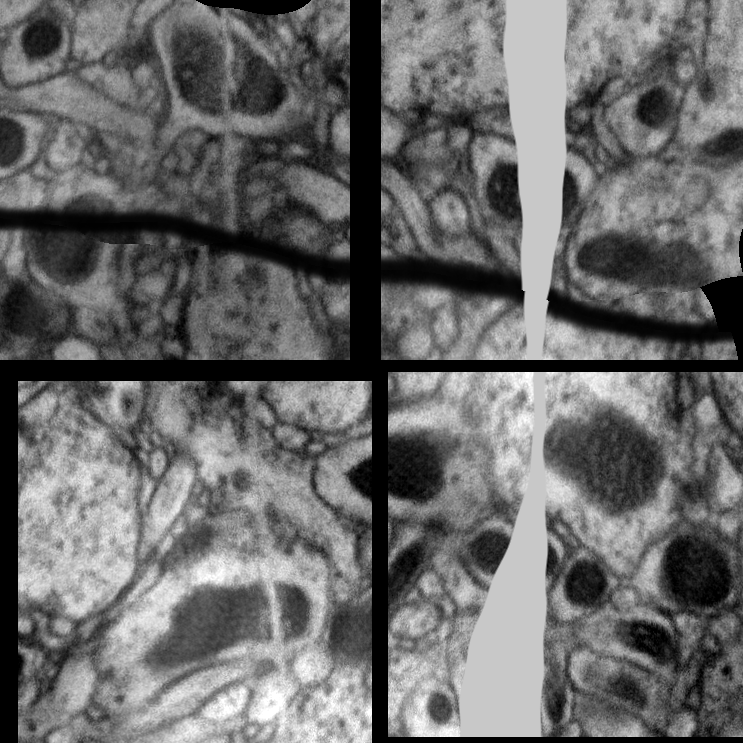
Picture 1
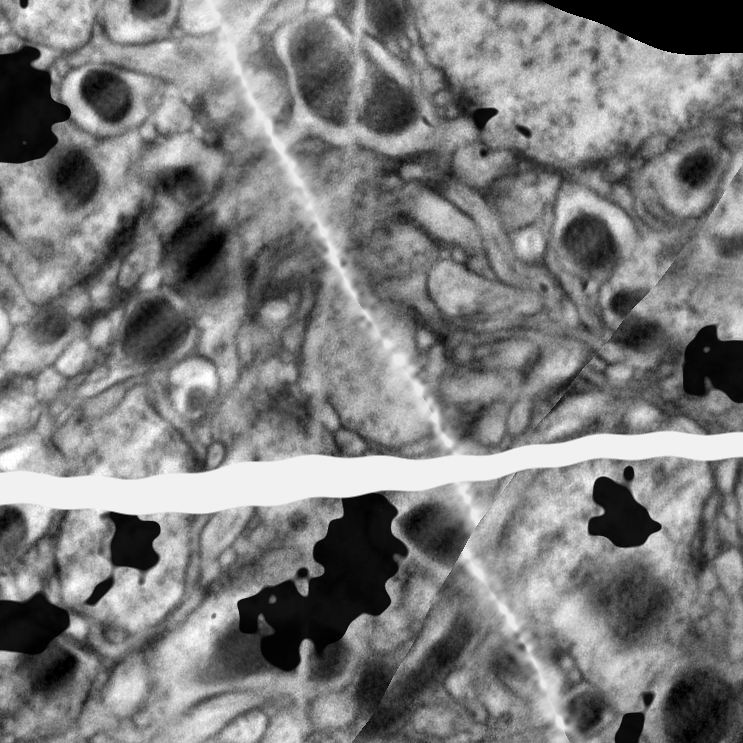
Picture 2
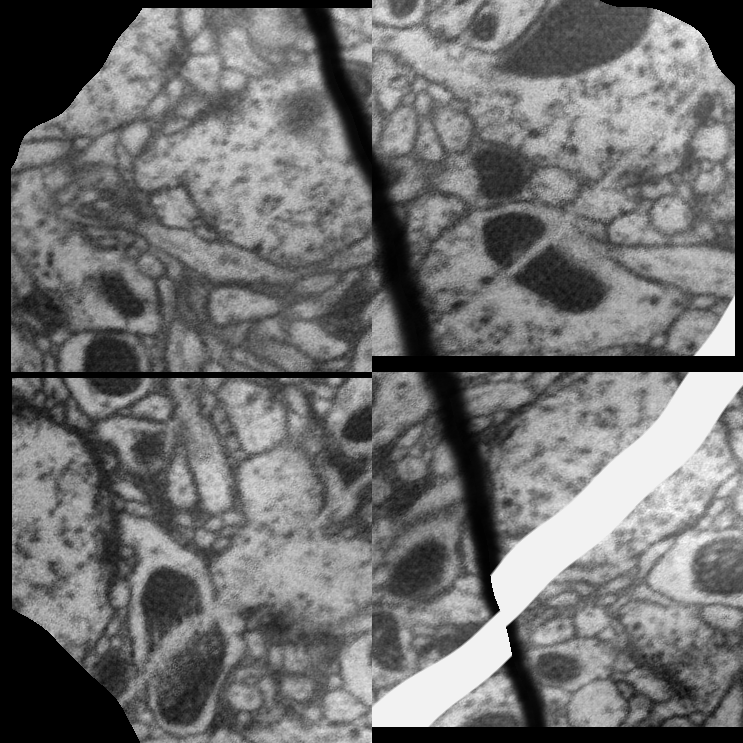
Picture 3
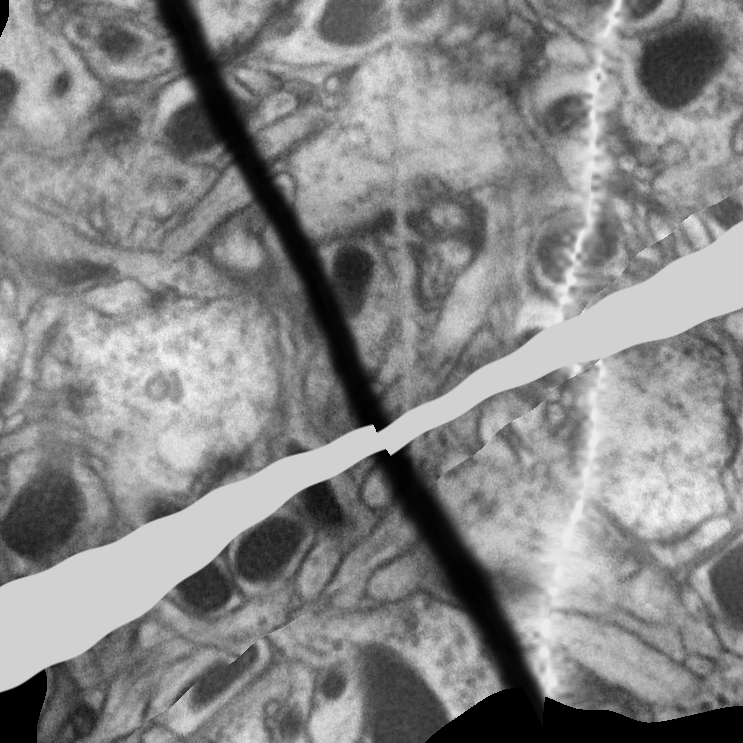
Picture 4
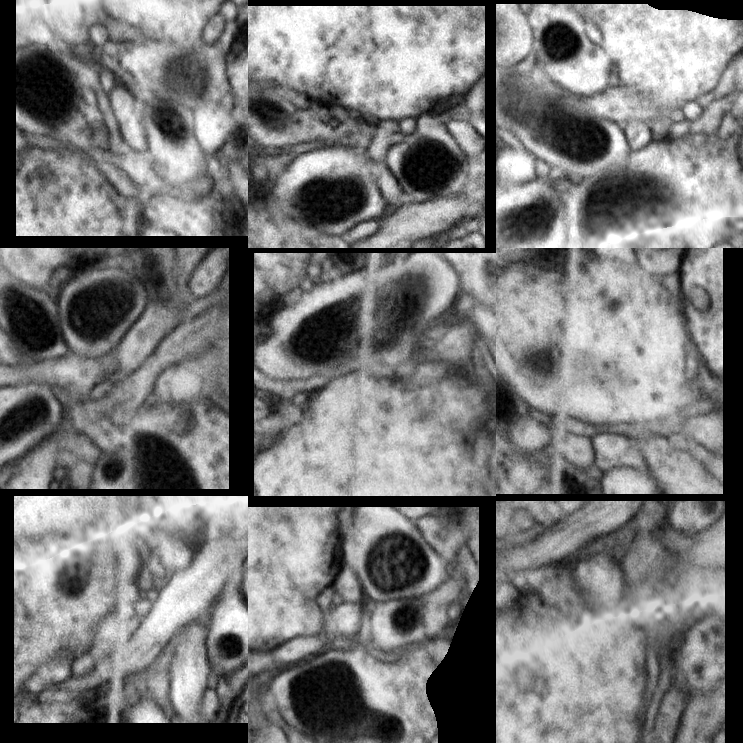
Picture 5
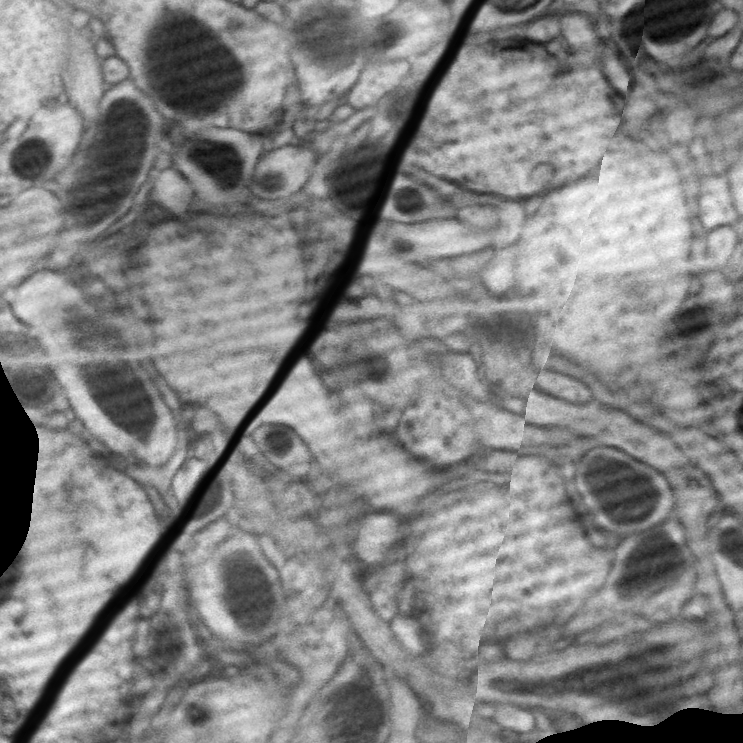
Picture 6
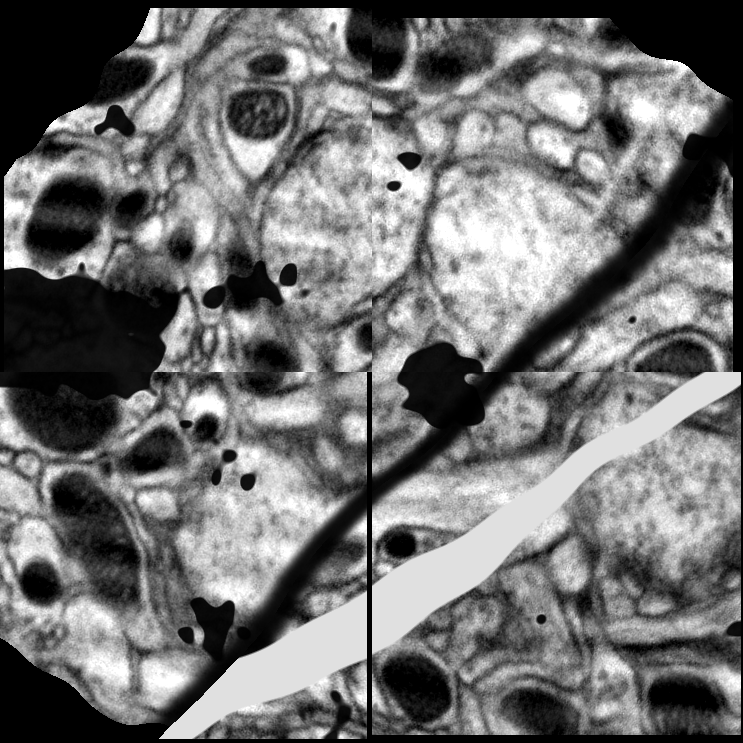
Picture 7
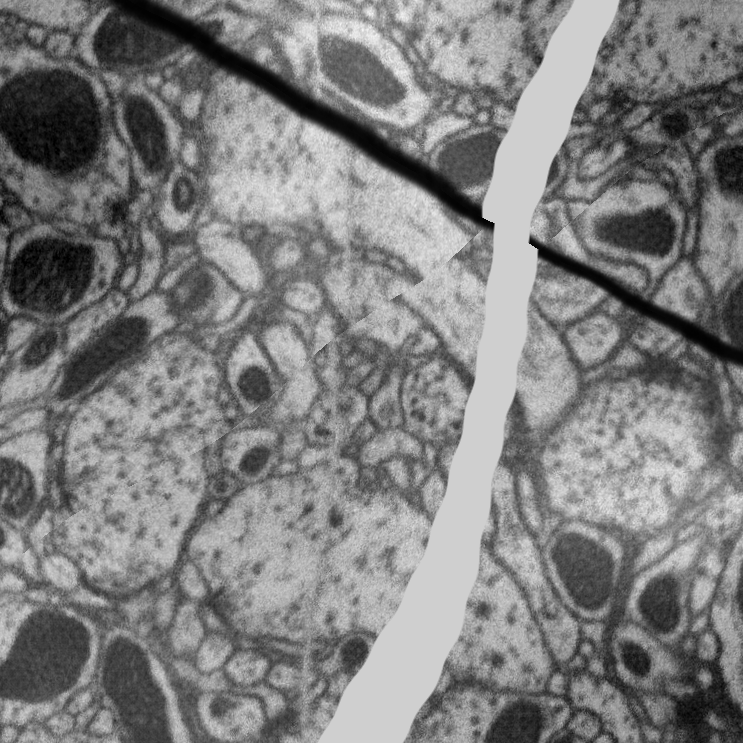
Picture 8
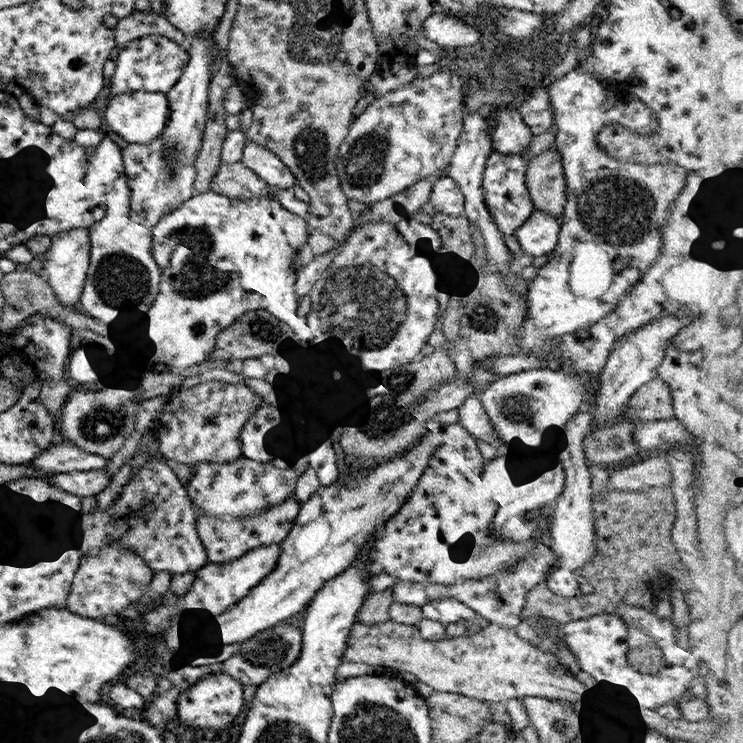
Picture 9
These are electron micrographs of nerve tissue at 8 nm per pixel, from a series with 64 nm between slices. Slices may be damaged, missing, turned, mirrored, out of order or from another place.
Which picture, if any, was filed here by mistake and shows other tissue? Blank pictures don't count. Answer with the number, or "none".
9

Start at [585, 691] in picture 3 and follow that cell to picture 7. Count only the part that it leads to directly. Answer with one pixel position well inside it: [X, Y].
[146, 236]

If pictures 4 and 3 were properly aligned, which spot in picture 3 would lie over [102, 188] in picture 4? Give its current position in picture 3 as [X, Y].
[83, 264]

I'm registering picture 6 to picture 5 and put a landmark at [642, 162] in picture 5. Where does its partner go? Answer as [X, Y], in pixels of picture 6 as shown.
[139, 62]

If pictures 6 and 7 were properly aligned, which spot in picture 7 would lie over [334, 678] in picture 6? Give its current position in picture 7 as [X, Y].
[642, 692]

